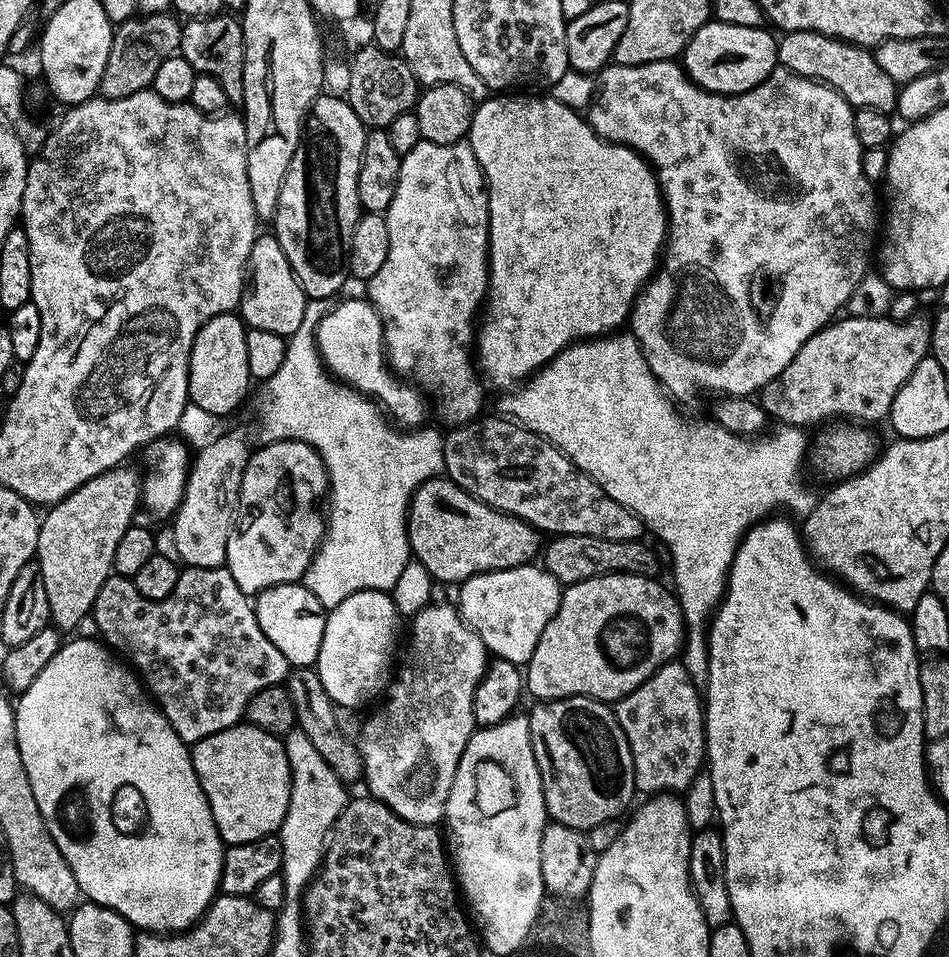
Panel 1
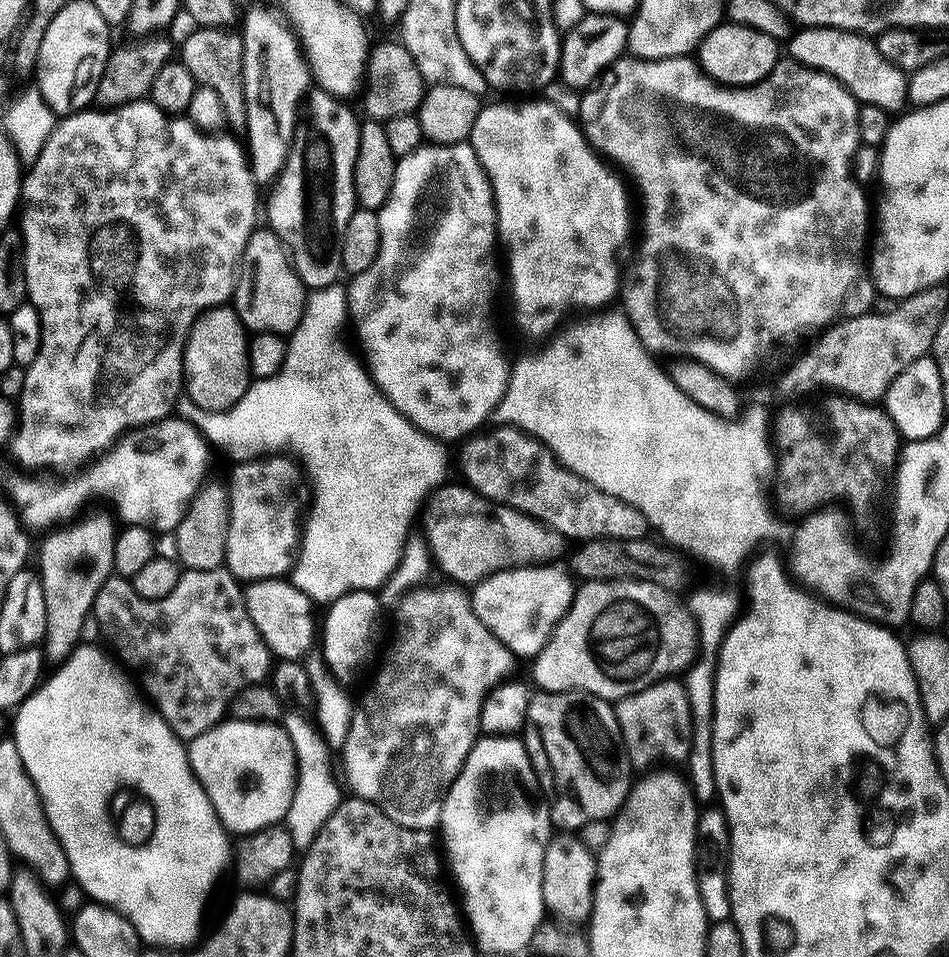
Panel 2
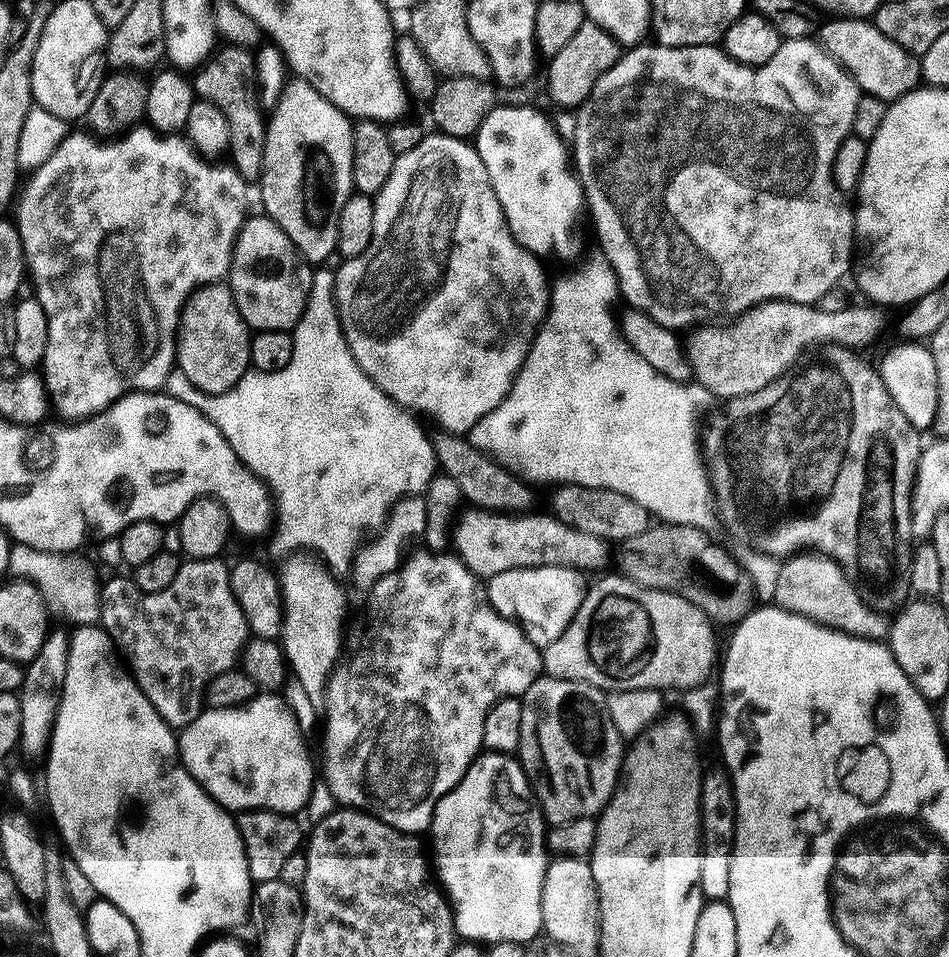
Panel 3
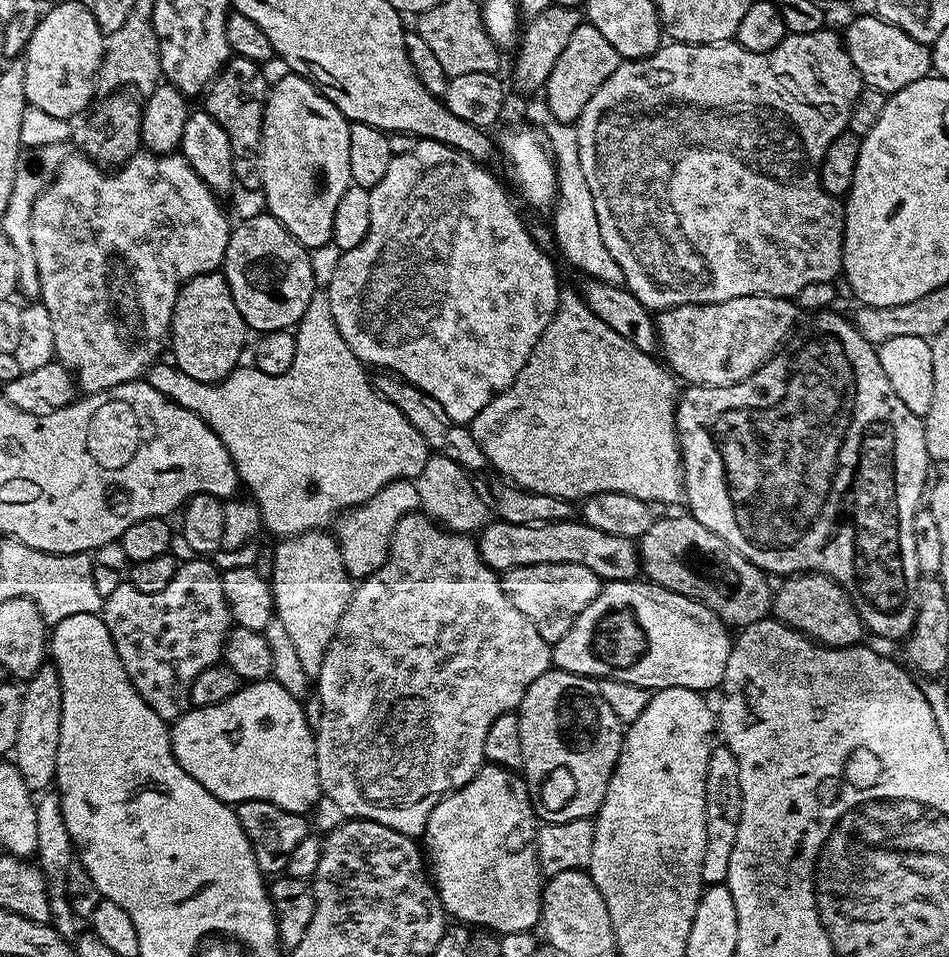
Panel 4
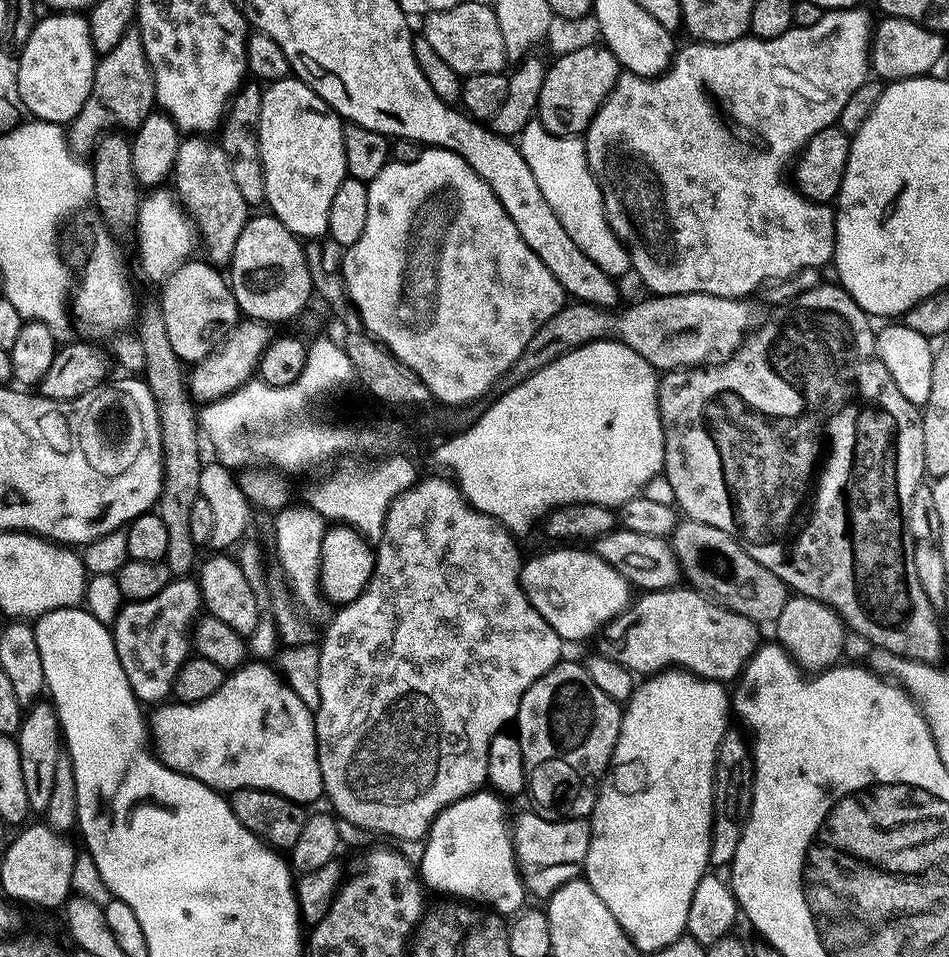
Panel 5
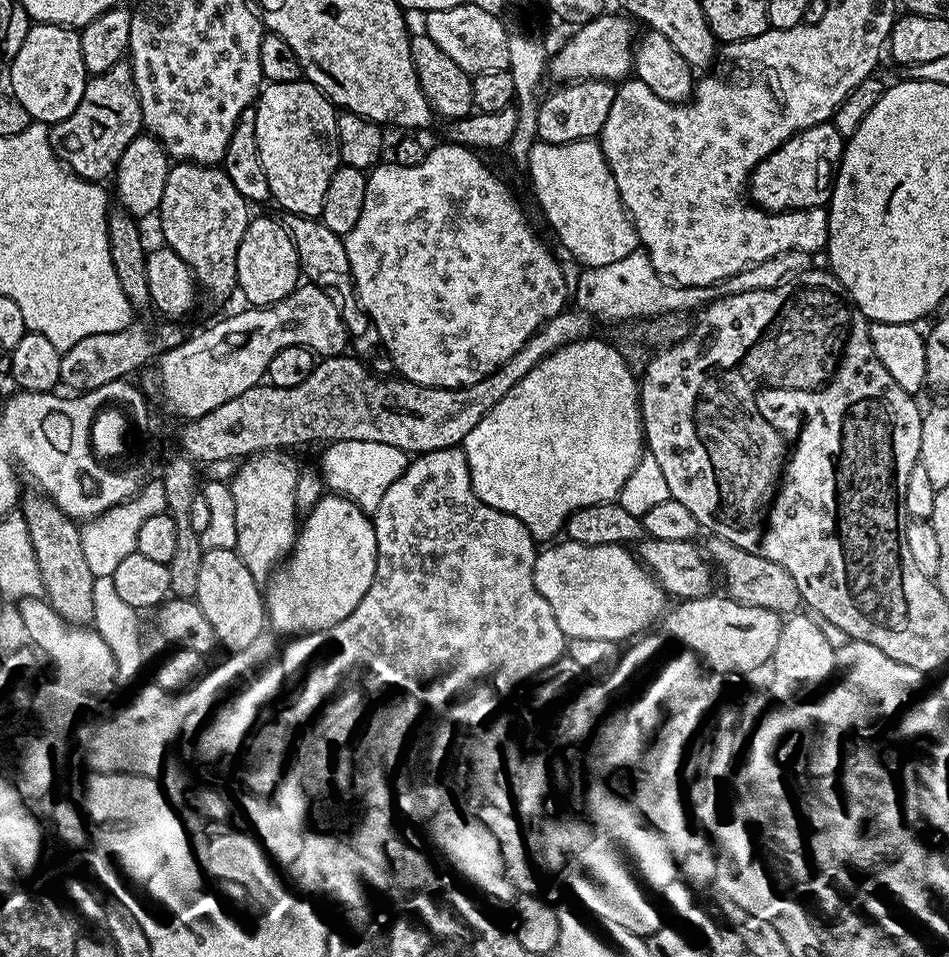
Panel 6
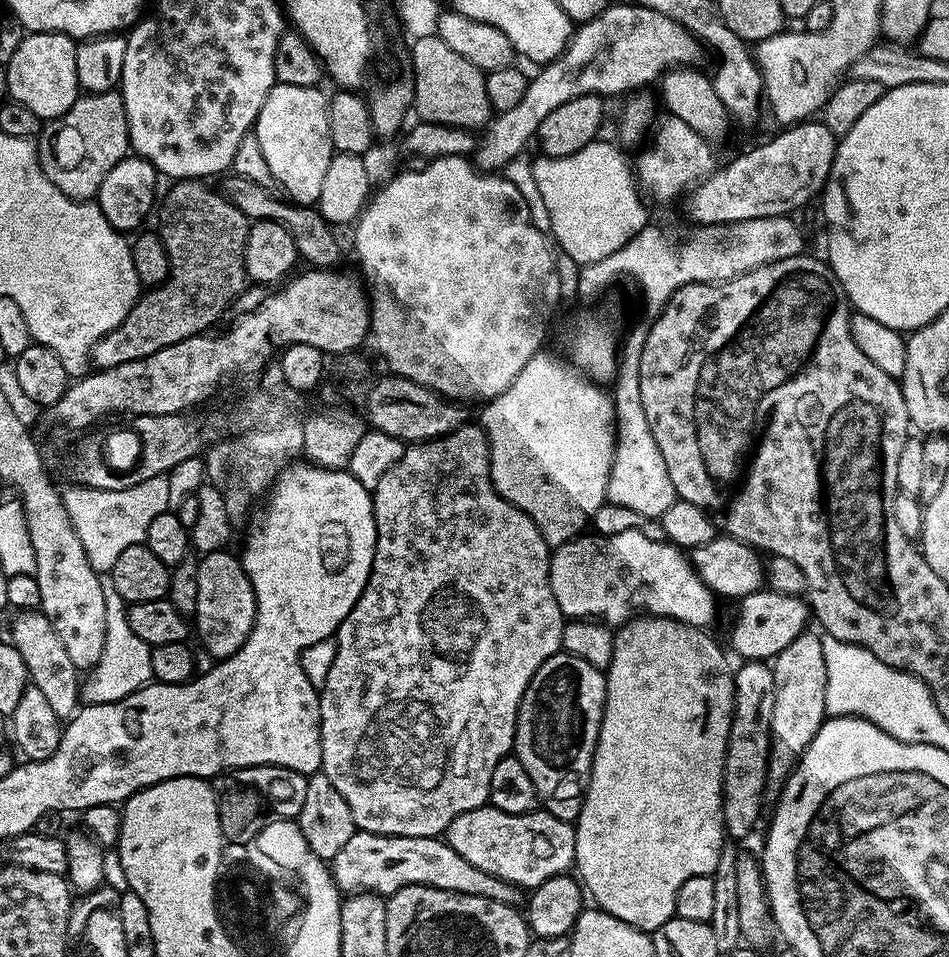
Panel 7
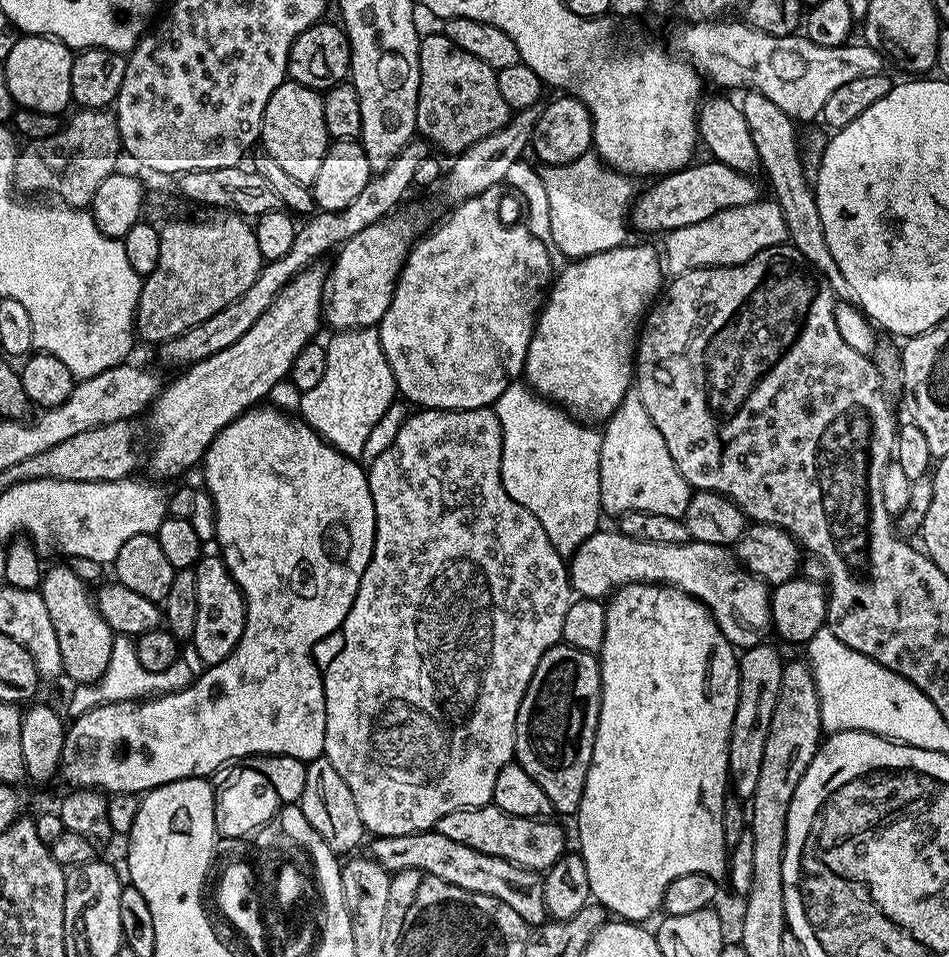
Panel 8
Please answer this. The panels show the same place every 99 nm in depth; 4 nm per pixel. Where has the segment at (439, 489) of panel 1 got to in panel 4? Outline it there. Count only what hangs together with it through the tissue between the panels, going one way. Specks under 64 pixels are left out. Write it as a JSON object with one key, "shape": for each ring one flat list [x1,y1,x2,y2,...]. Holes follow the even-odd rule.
{"shape":[[573,518,550,524,518,526,505,520,490,522,478,536,480,556,497,574,522,566,543,564,573,564,586,566,602,582,609,580,634,580,641,575,640,549,637,541,622,538,618,534,606,534,606,530,594,530,594,526]]}

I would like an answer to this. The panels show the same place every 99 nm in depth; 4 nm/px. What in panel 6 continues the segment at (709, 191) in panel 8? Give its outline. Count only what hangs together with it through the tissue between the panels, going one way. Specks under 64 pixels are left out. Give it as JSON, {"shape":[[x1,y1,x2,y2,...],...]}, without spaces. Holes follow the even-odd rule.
{"shape":[[835,123,815,124,795,132,776,152,772,152,752,171,746,185,751,203,765,212,820,210,832,199,836,169,844,157,846,137,838,134]]}

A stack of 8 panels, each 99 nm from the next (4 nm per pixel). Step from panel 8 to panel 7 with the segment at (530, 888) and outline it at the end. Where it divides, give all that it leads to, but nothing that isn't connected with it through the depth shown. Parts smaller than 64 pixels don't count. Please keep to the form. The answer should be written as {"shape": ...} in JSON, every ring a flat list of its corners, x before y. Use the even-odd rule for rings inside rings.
{"shape":[[358,830,330,861,330,871,332,881,344,894,375,892,387,898,402,890,402,886,425,884,438,890,474,894,478,898,490,898,513,906,519,905,520,896,522,900,521,889,516,885,494,874,486,874,486,870,478,870,478,866,470,866,458,850,449,846,447,839,434,836,383,836]]}

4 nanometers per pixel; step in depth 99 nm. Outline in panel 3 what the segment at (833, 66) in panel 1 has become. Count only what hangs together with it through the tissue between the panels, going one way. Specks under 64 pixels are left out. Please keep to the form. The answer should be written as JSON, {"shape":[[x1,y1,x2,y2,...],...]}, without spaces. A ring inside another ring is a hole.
{"shape":[[828,18,821,28,819,25,818,43,852,75,861,93,891,102,901,100,921,83,919,59,896,42,890,42,871,19]]}

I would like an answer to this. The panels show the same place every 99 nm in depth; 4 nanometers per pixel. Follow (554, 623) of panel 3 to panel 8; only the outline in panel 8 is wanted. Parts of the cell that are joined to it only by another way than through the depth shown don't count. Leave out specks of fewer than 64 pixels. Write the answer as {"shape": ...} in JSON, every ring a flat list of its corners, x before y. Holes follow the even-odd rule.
{"shape":[[597,530,593,536,586,538,586,542,582,542,570,557,568,581,572,584,572,591,577,597,603,601,611,597,615,589,625,588,628,584,666,584,705,604,714,622,733,648,737,650,752,648,767,637,764,635,772,628,772,597,769,585,741,567,725,545,707,544,693,539,689,539,687,544,659,544,641,540,638,536,626,536,619,530,604,531]]}

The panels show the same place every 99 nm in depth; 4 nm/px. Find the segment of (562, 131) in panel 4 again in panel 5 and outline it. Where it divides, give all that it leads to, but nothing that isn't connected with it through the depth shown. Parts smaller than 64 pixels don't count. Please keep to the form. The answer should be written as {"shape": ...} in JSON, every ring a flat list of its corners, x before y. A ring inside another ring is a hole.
{"shape":[[533,118,518,137,520,153,526,158,526,166,534,174,538,187,542,189,542,198,550,202,550,210,558,214,562,230,574,238,574,246,590,258,607,276,621,278,629,275,632,259,627,248,608,225,602,202,602,190,594,178,586,158,586,146,580,136,559,136,550,134,539,119]]}

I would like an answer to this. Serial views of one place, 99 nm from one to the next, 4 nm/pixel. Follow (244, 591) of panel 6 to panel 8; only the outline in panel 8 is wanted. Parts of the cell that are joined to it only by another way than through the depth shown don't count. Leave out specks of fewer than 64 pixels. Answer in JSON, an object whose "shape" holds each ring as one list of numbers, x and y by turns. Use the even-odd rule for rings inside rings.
{"shape":[[201,555,195,569,198,578,198,622,194,622,190,647,196,651,197,658,202,662,201,665,211,666,225,660,242,638,244,595,219,555]]}

